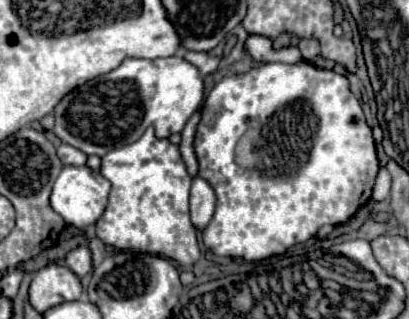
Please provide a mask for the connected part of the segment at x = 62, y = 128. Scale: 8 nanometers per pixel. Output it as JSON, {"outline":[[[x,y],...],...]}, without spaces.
{"outline":[[[180,55],[160,59],[126,59],[114,71],[100,75],[68,93],[56,105],[54,133],[86,155],[106,155],[108,151],[134,143],[144,129],[154,127],[158,139],[180,133],[192,113],[204,101],[200,71]]]}

